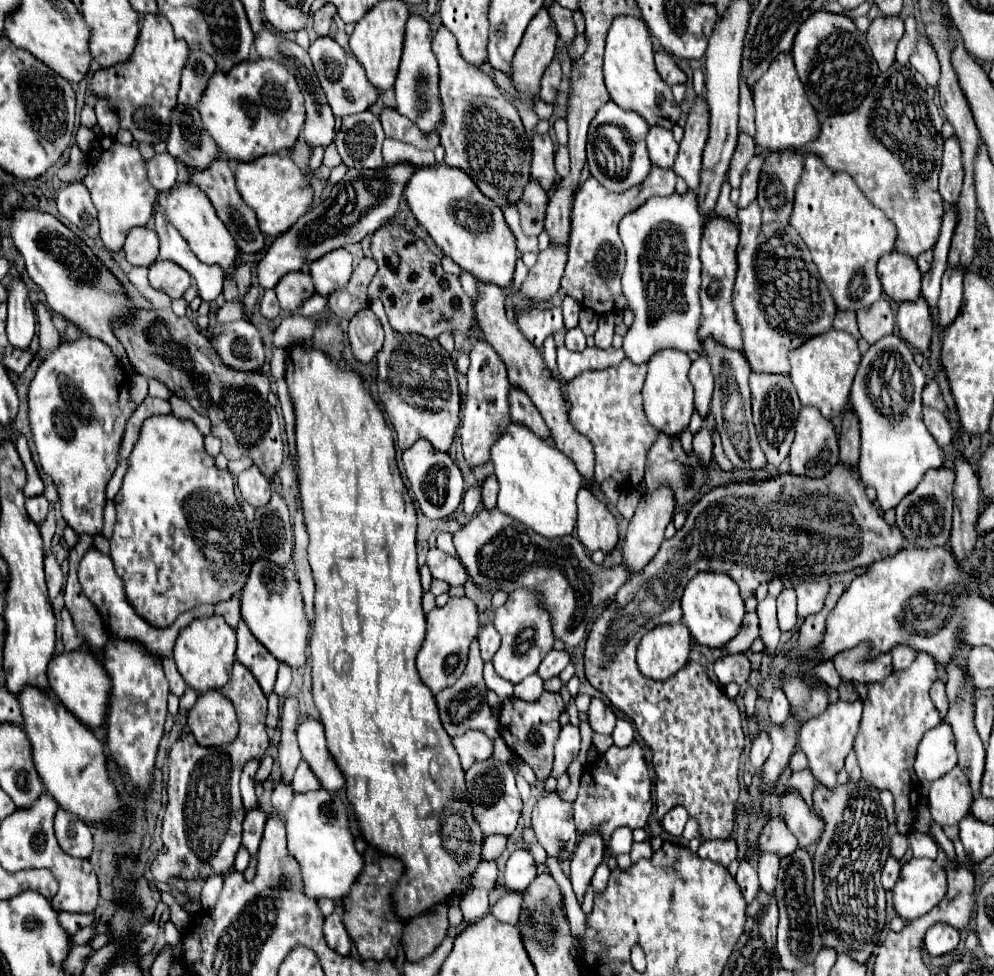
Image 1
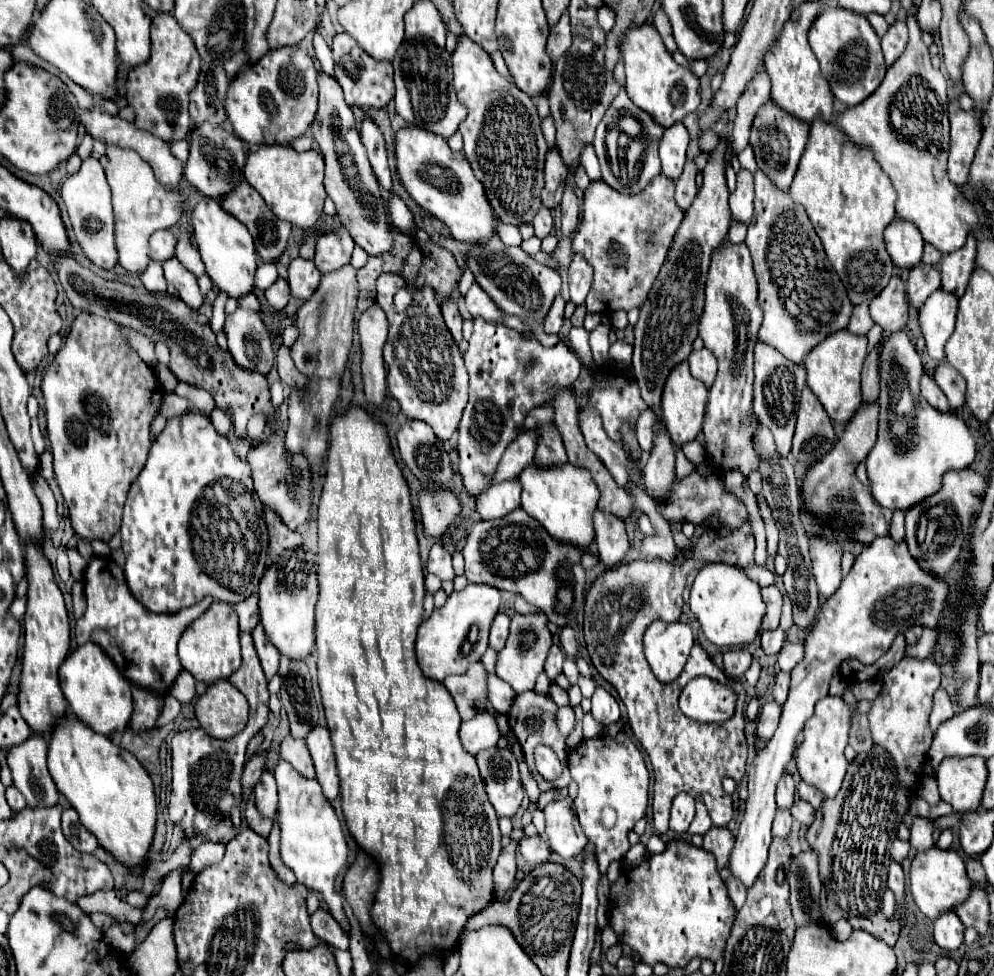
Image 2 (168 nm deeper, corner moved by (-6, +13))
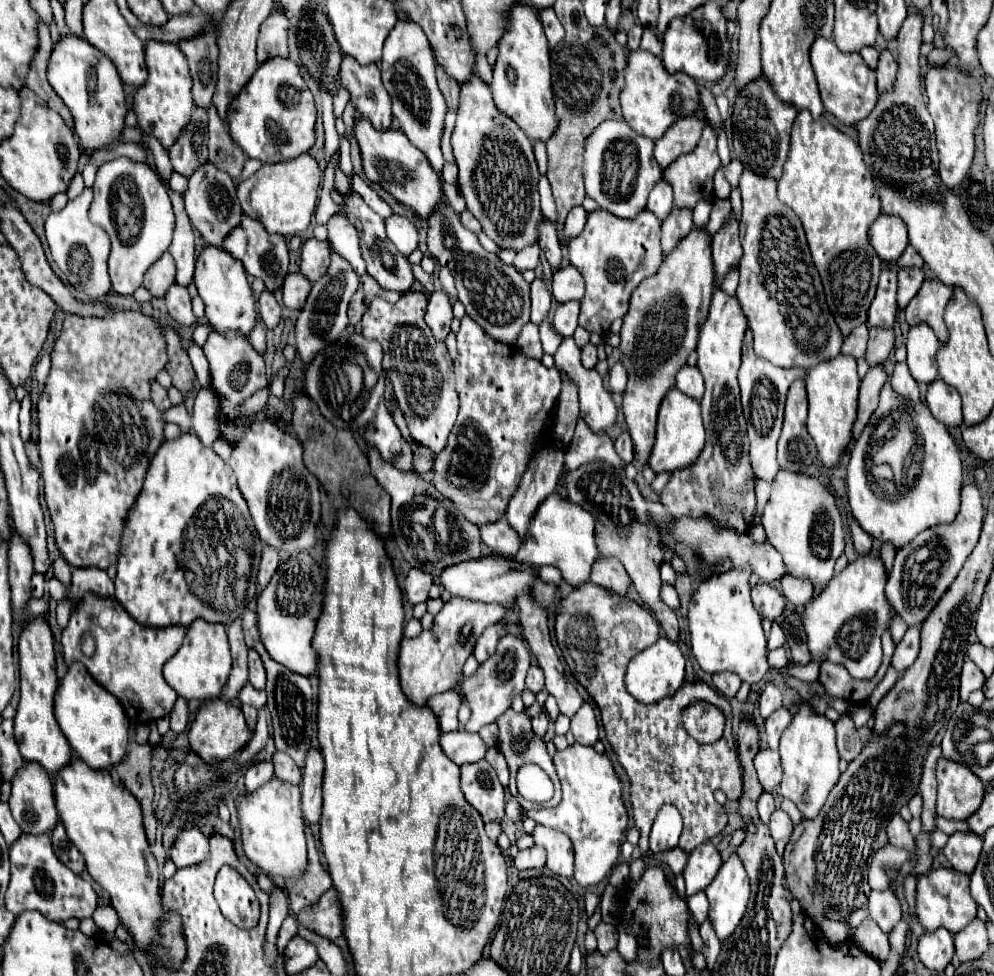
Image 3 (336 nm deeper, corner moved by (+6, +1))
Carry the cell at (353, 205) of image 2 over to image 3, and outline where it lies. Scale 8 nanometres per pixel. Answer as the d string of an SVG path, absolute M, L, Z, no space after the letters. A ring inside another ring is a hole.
M349 187L349 191L343 195L337 191L337 195L343 199L345 203L345 213L347 213L347 219L351 221L351 225L357 229L359 233L359 245L361 245L361 255L363 255L363 261L367 265L367 273L371 277L375 277L379 281L379 285L383 289L393 289L393 291L409 291L415 277L411 273L411 265L409 261L395 249L395 245L387 239L385 235L385 223L379 215L375 215L375 211L371 211L363 199L359 199L359 195L355 195L353 187Z

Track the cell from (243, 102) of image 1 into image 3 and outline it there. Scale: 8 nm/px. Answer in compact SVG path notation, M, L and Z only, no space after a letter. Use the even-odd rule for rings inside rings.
M285 57L263 61L249 79L249 83L243 87L243 91L237 95L237 99L231 101L231 107L227 111L227 127L233 143L241 147L247 157L261 159L263 163L279 163L285 159L293 159L301 153L307 153L309 147L315 143L315 119L317 107L313 101L313 93L307 89L297 63Z

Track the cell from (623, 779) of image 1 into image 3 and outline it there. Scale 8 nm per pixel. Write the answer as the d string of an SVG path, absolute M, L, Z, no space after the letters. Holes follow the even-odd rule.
M573 743L565 751L557 751L553 755L553 763L555 763L557 775L561 779L563 799L557 807L529 811L527 817L535 819L541 825L547 825L551 829L565 833L573 841L573 847L575 847L575 875L573 877L581 887L589 889L589 887L595 887L601 881L605 881L619 859L619 849L621 849L625 831L629 827L629 815L627 815L627 807L623 803L623 783L621 783L615 767L613 767L613 761L609 759L609 755L597 753L593 747Z

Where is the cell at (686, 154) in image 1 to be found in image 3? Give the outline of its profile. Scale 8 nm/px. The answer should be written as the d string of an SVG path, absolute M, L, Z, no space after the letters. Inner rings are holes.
M675 207L671 209L671 215L667 215L667 219L663 221L663 237L661 237L661 247L663 247L663 255L667 255L681 237L685 237L691 227L693 227L693 211L675 211Z

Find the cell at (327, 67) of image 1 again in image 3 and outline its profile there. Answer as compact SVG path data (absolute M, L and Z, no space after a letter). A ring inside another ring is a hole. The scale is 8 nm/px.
M343 55L343 67L339 69L339 85L343 89L349 91L349 101L355 105L355 111L369 119L371 125L379 131L385 131L389 129L391 125L391 97L387 95L383 83L381 83L381 75L379 75L379 69L377 65L359 65L355 59L351 59L349 55Z

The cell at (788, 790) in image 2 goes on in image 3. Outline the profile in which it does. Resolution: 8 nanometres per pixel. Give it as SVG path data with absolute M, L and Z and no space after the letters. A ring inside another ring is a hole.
M763 747L759 755L755 755L755 769L757 777L765 791L775 791L775 787L781 783L781 763L779 753Z

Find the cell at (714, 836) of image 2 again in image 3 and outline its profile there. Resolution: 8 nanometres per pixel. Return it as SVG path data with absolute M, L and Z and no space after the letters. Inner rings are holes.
M703 843L703 845L695 847L689 853L689 861L683 871L685 893L695 895L695 893L703 891L717 875L721 863L723 863L723 859L713 843Z

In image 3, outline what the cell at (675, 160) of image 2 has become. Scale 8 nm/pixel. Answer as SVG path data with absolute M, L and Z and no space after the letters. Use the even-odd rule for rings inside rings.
M661 177L659 183L655 183L655 187L651 189L651 195L649 195L649 203L647 203L647 209L653 211L661 221L669 215L673 207L673 195L671 195L671 183L667 183L667 179Z

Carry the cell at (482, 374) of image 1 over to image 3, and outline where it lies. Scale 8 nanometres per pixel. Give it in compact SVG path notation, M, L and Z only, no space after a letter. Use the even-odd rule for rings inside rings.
M471 317L461 319L461 329L457 333L457 359L455 359L455 381L459 393L459 415L455 427L449 435L445 449L435 457L435 487L437 491L451 499L459 513L471 523L495 521L499 513L505 513L509 497L515 493L519 479L537 449L537 435L551 433L551 411L561 391L561 381L557 367L547 369L541 361L521 355L515 347L491 339Z

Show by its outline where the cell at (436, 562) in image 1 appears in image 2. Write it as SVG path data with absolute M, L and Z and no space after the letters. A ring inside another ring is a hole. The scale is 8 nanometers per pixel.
M435 543L429 551L429 559L427 559L427 571L437 575L441 581L447 581L447 579L455 579L455 573L453 573L453 565L451 565L451 555L445 551L443 545Z

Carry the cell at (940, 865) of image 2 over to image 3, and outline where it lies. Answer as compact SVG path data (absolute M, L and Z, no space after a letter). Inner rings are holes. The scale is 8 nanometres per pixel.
M933 867L929 873L917 877L917 893L915 893L915 919L927 931L933 933L939 927L949 929L951 933L959 933L967 923L971 923L977 915L977 903L969 893L969 877L955 869Z

